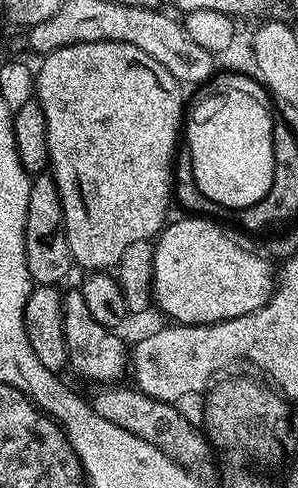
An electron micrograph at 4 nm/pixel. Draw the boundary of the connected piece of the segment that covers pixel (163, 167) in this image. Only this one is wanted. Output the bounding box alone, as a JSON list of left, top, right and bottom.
[34,41,186,269]

